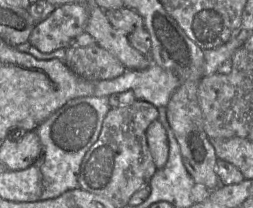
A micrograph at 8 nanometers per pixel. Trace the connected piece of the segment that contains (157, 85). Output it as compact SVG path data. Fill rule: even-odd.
M152 62L144 70L126 70L117 78L96 82L94 96L109 97L113 94L131 91L137 100L151 103L159 109L165 108L168 105L171 96L179 85L180 80L172 71L164 69Z

